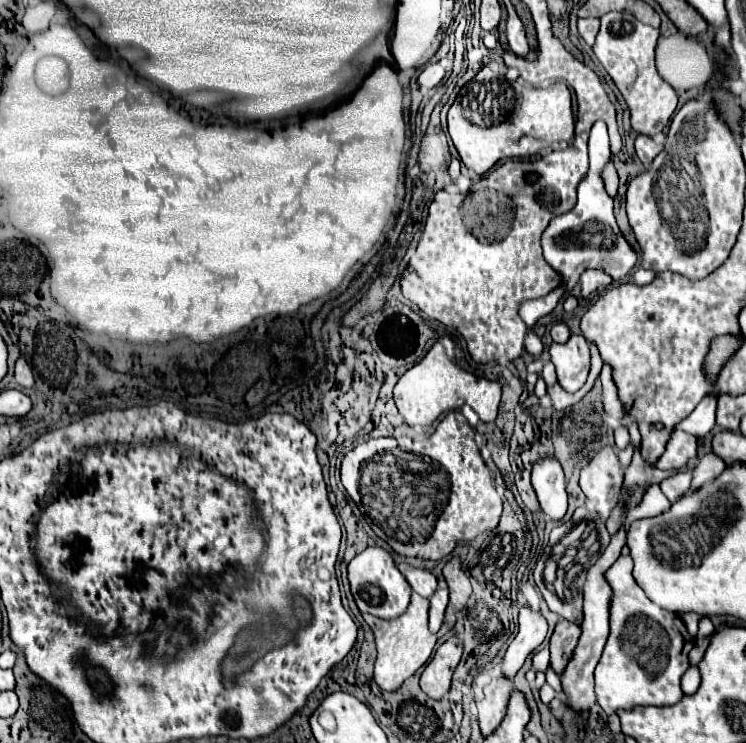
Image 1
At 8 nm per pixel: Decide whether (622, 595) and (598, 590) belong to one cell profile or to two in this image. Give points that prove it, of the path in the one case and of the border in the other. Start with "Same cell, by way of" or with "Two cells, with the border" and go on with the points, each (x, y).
Two cells, with the border (594, 671), (610, 635), (609, 617), (612, 589), (607, 583), (604, 572), (607, 572), (607, 569), (615, 563), (620, 555)

